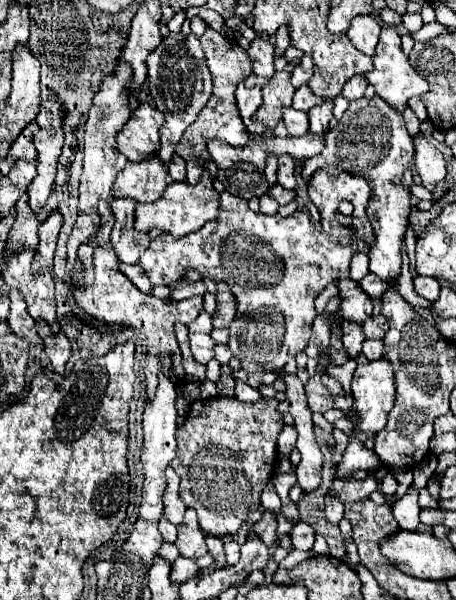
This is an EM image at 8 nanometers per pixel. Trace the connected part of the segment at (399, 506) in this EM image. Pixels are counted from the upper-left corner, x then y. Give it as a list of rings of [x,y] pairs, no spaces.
[[[409,489],[407,495],[393,505],[393,515],[395,515],[399,527],[405,529],[405,531],[415,531],[417,525],[419,525],[419,505],[417,505],[417,497],[419,497],[419,491]]]

